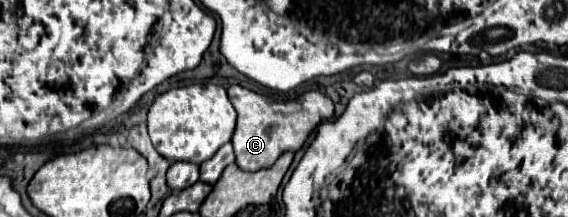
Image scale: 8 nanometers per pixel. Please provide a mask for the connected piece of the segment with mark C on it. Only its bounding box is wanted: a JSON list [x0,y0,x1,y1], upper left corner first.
[227,85,333,171]

